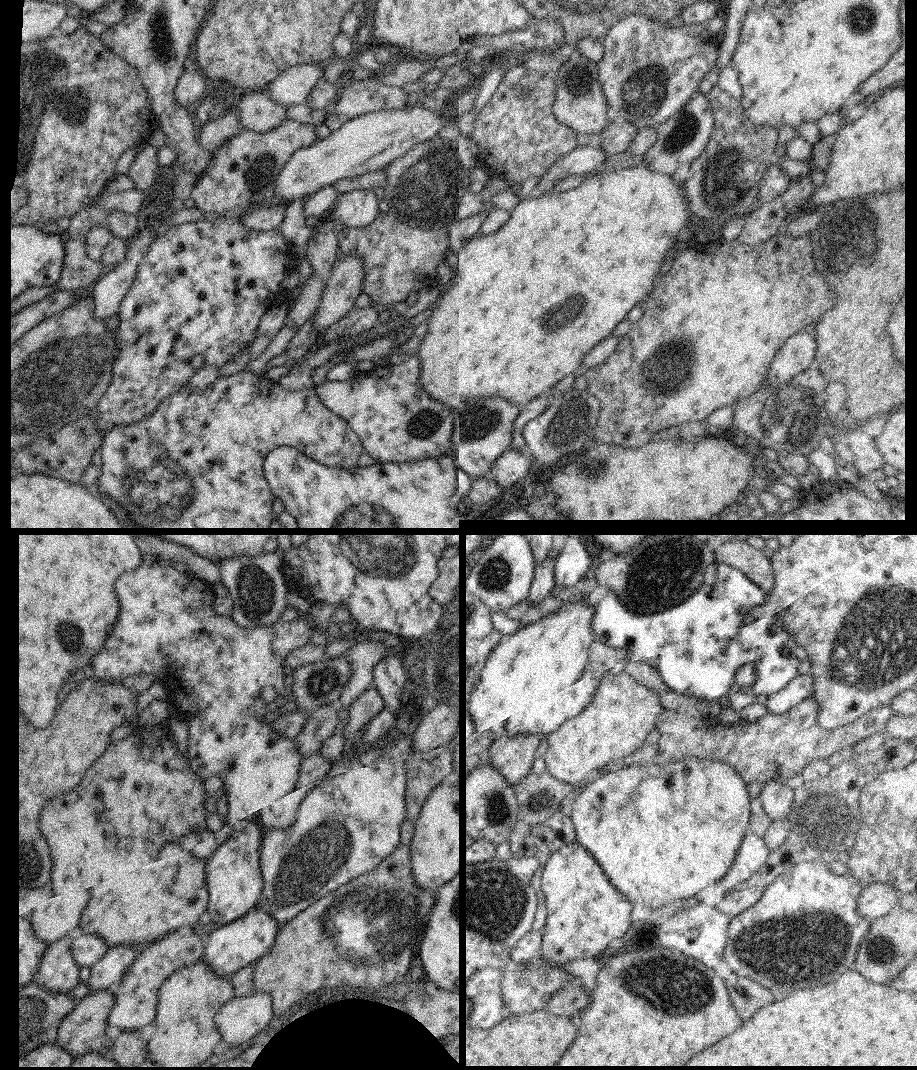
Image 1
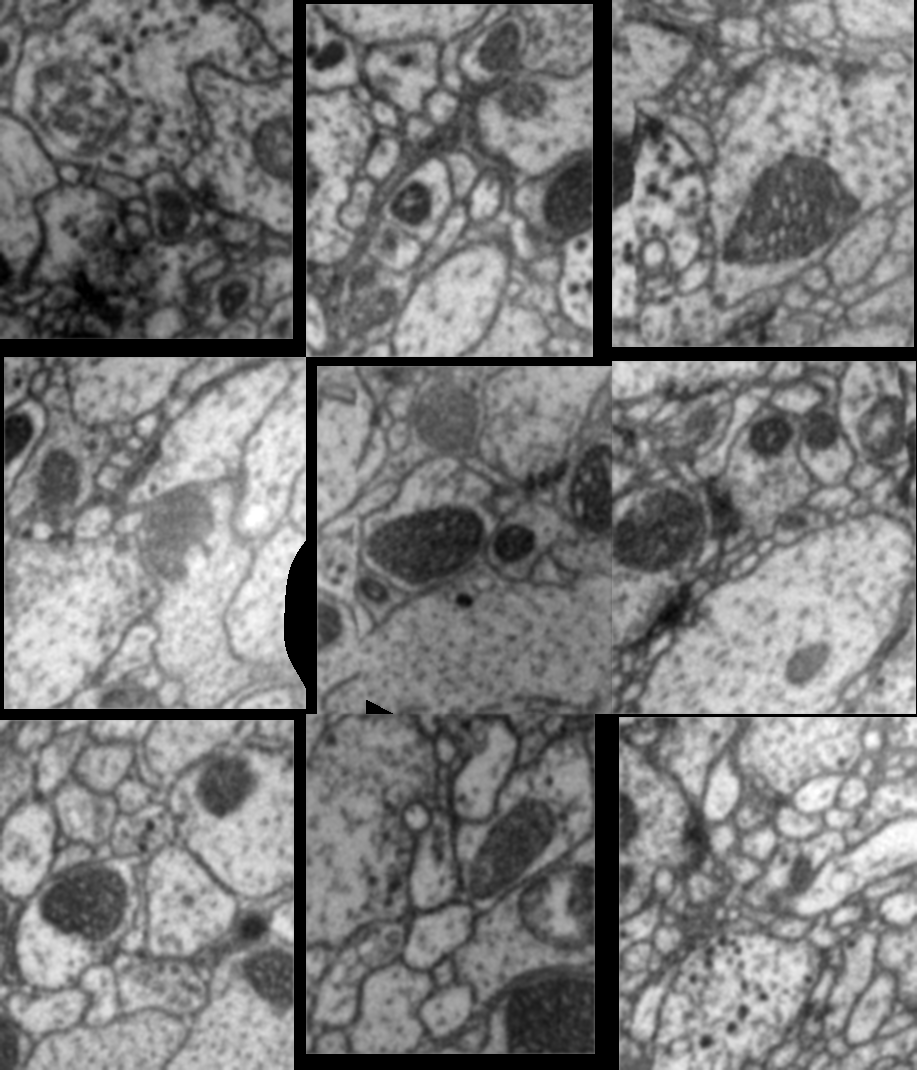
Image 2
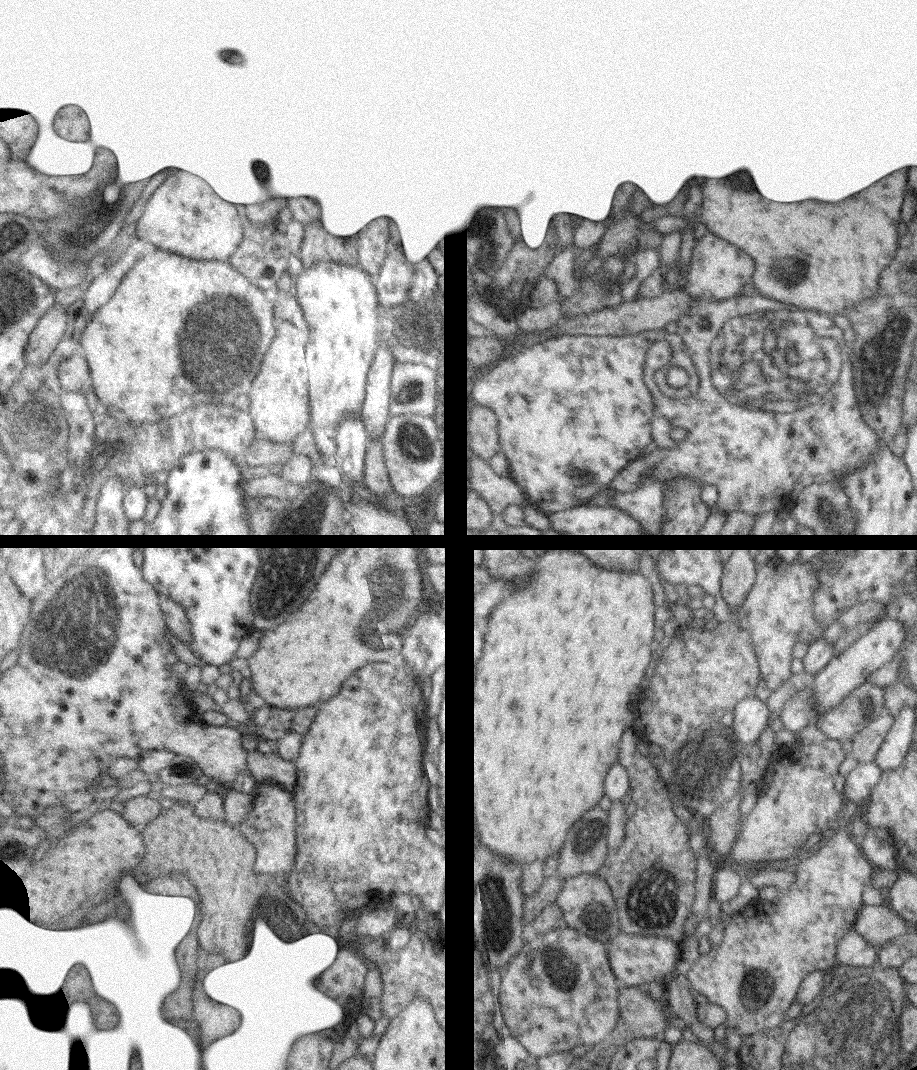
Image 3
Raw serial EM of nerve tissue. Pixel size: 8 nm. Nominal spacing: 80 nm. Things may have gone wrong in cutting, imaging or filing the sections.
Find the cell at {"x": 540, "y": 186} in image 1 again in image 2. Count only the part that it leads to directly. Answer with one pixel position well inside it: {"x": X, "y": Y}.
{"x": 826, "y": 500}

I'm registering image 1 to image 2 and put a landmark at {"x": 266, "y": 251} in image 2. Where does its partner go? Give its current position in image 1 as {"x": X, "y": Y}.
{"x": 346, "y": 646}

